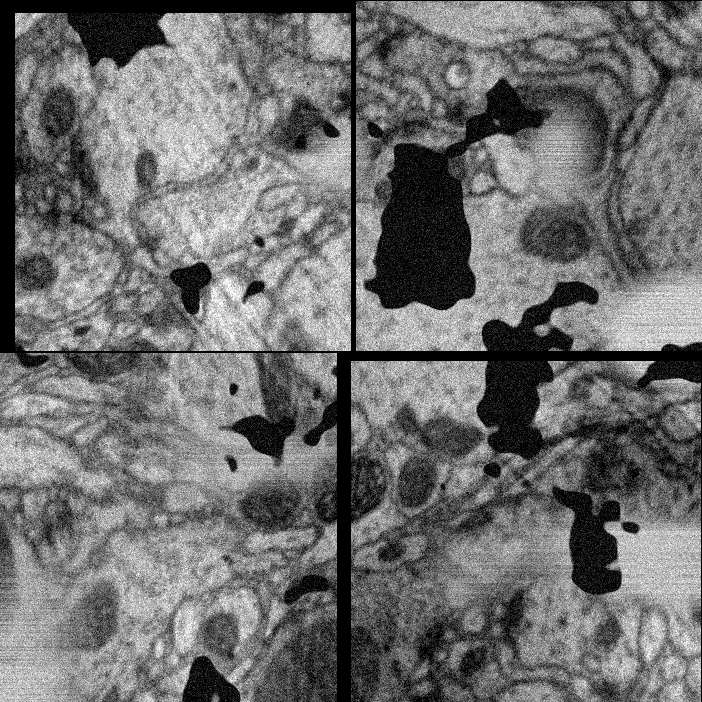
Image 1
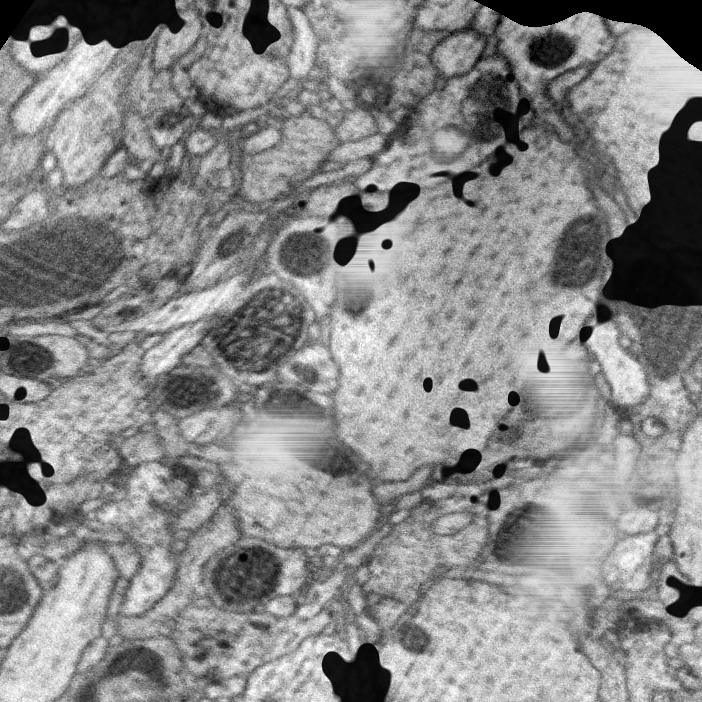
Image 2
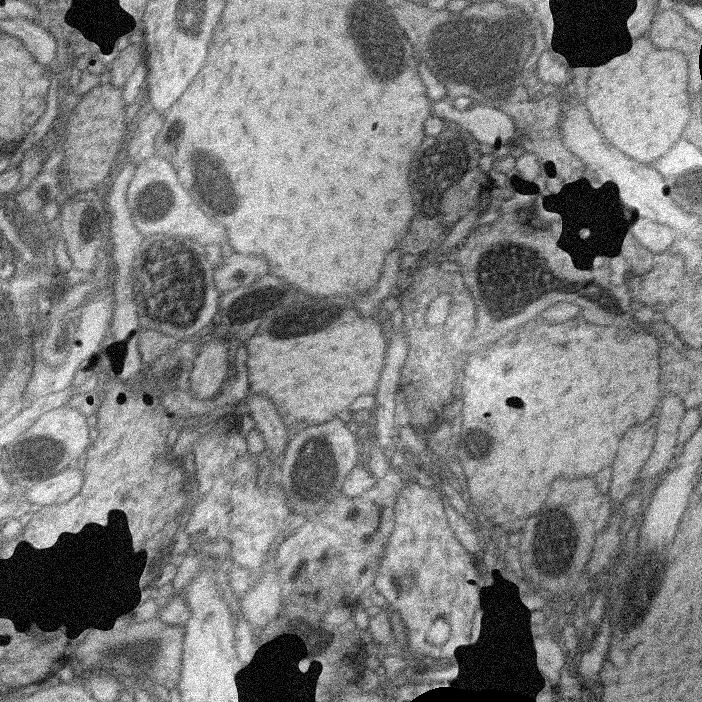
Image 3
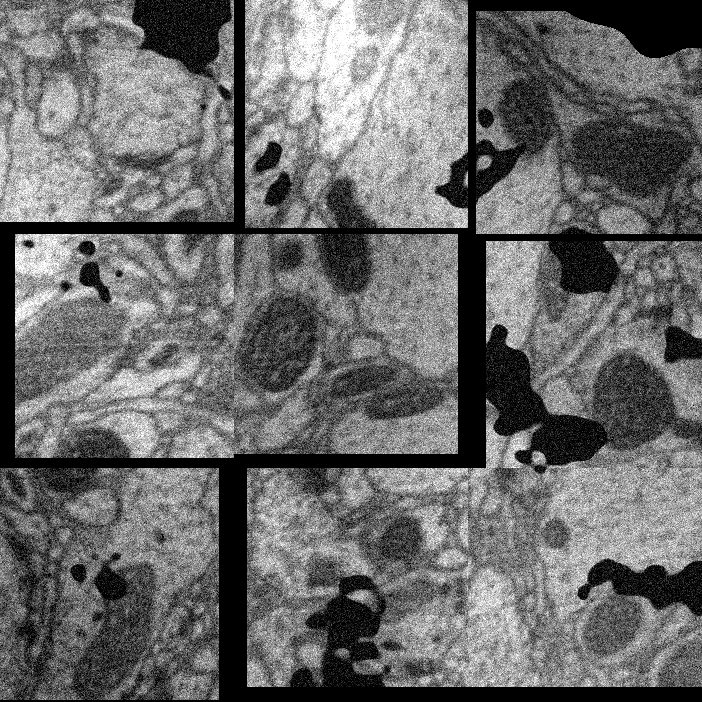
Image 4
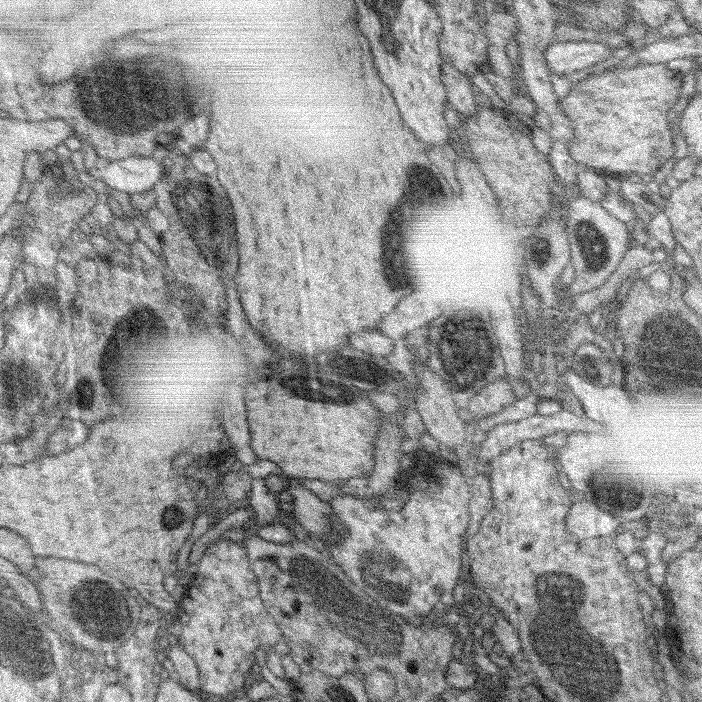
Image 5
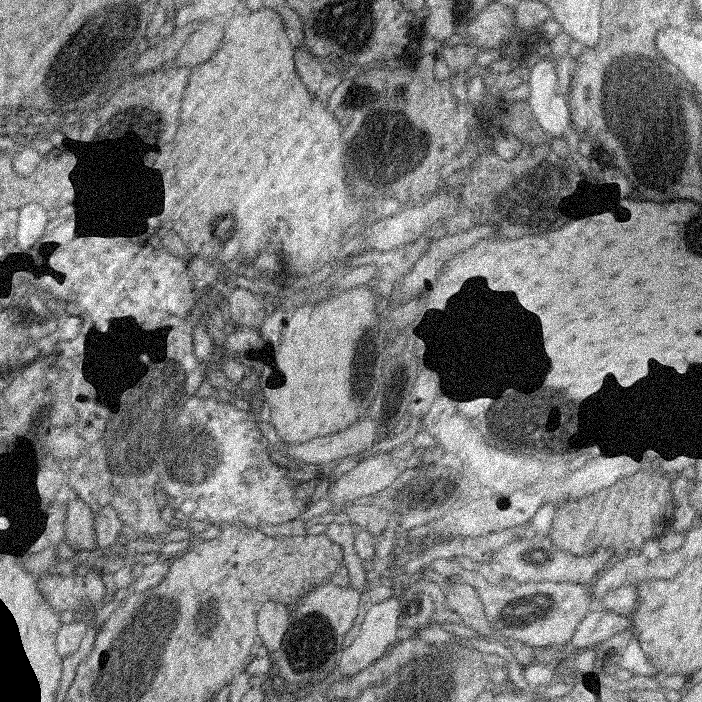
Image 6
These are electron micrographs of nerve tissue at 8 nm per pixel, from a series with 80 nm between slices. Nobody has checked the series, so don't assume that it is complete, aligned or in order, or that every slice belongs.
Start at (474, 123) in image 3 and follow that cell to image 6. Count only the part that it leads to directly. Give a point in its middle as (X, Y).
(550, 110)

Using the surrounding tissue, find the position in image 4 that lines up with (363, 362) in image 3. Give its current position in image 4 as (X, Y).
(450, 447)

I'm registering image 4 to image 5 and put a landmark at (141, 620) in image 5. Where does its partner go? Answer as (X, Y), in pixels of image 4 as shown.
(571, 642)

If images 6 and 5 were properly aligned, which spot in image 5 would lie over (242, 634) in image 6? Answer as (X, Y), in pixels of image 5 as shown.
(588, 555)

